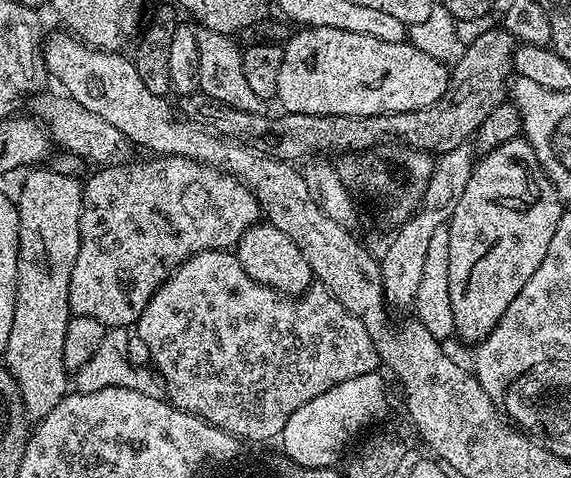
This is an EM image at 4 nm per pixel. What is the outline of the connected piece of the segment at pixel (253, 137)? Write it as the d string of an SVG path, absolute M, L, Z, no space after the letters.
M502 27L478 34L465 47L456 66L451 66L442 99L418 111L382 115L302 115L280 111L277 117L267 117L267 112L238 111L200 92L200 120L196 124L215 137L225 137L236 145L289 163L299 162L299 157L326 155L328 151L359 155L383 146L380 145L383 141L392 140L410 149L423 149L425 153L439 155L454 151L454 147L475 138L478 127L482 127L482 119L504 102L514 73L512 56L517 44L516 38Z

